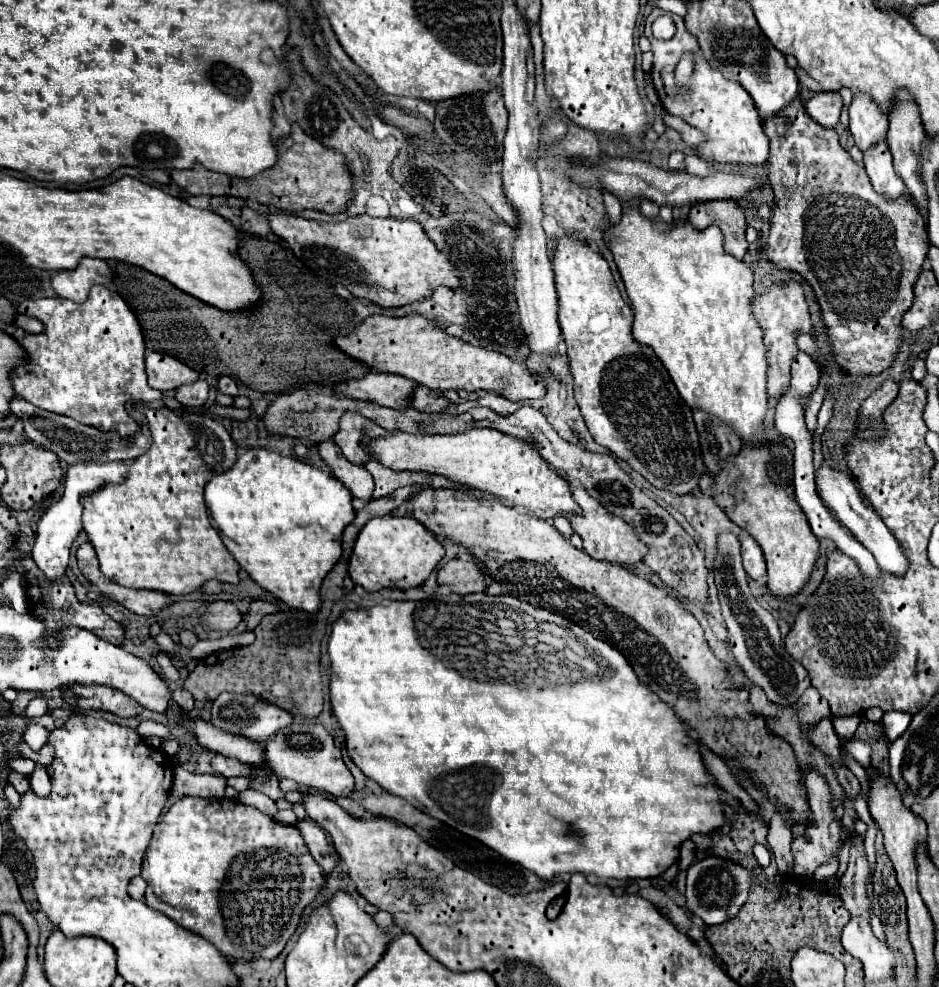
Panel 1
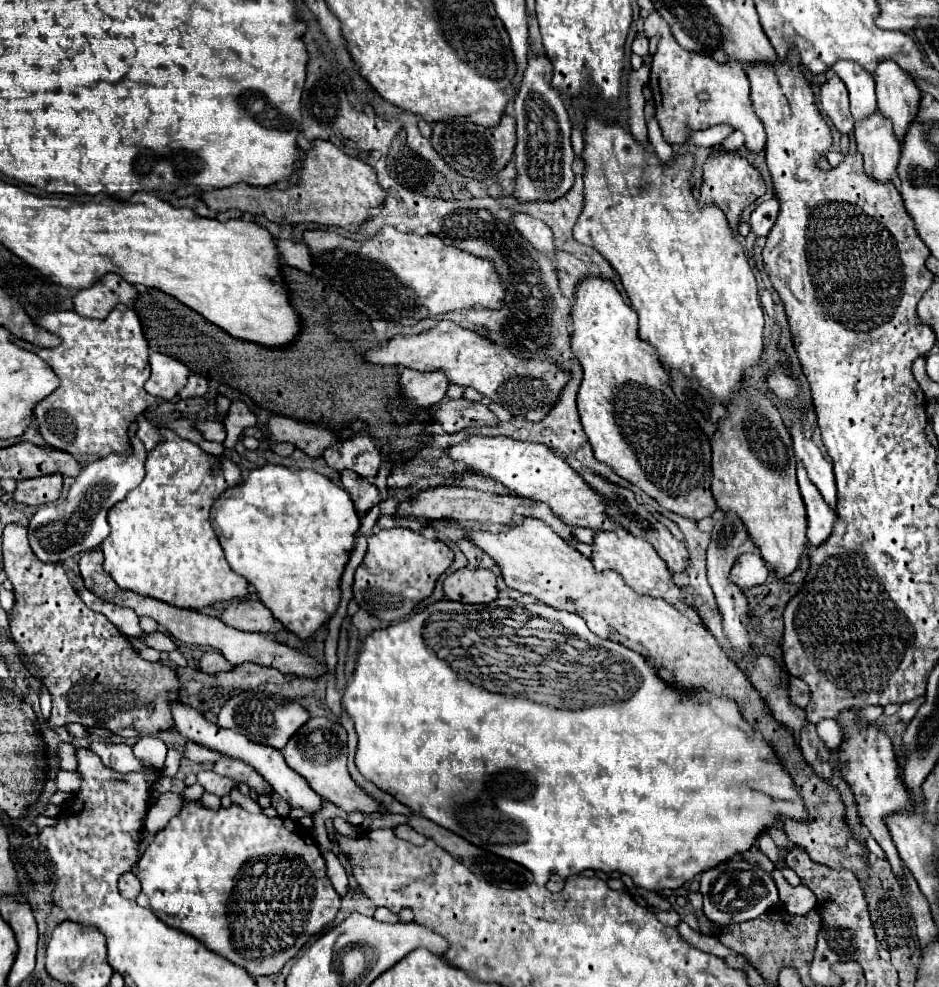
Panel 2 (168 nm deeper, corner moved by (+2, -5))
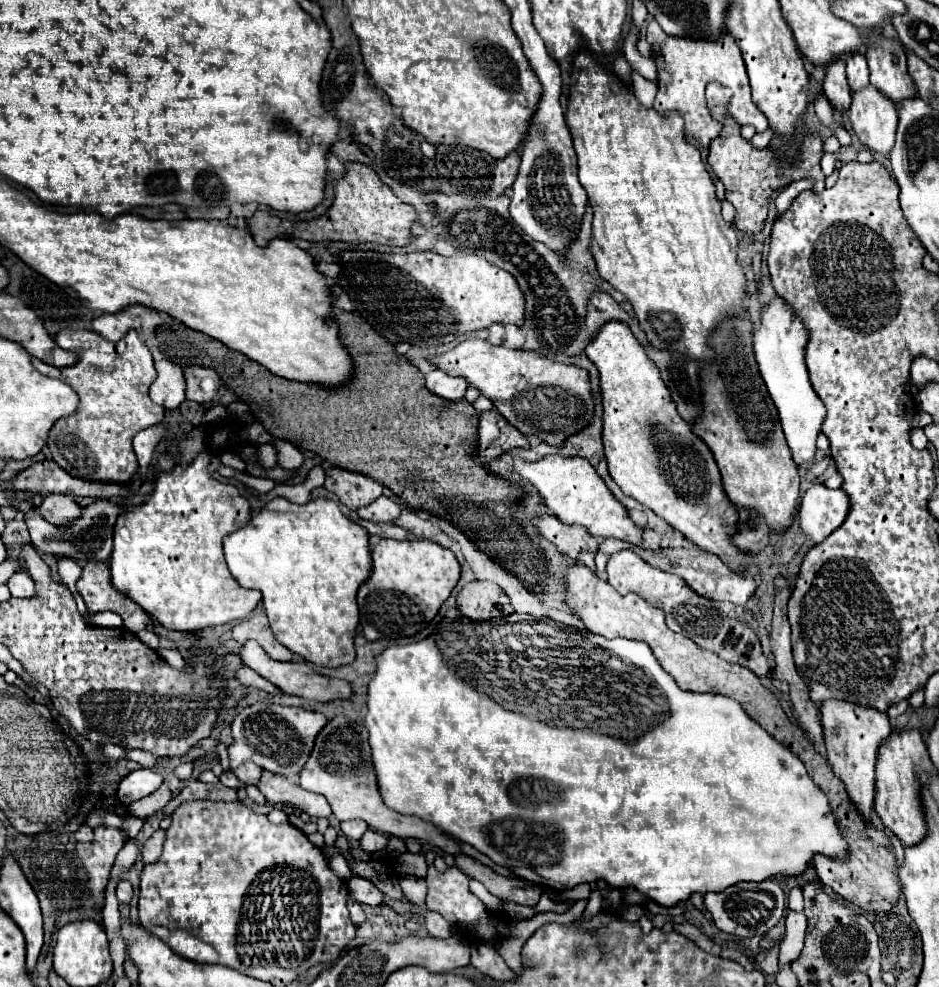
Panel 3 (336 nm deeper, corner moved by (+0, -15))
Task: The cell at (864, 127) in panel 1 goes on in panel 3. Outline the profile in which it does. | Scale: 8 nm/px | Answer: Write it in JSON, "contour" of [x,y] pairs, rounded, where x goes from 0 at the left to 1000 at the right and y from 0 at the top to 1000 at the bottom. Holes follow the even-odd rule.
{"contour":[[[905,56],[901,60],[901,76],[903,76],[903,86],[907,94],[924,86],[924,66],[922,66],[920,56]]]}

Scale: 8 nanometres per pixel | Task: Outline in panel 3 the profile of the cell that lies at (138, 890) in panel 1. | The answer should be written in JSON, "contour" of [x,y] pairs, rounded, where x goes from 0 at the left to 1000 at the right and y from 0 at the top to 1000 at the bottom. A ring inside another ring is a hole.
{"contour":[[[128,893],[124,905],[126,905],[126,913],[128,915],[138,915],[141,909],[143,909],[143,899],[141,899],[138,893]]]}

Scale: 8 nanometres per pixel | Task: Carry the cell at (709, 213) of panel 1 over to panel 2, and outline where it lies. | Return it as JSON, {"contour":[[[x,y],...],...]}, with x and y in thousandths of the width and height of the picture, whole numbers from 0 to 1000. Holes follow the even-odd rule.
{"contour":[[[767,149],[758,151],[756,159],[750,165],[750,187],[748,187],[748,196],[745,196],[748,206],[763,206],[771,214],[775,226],[784,232],[786,220],[792,214],[792,210],[801,208],[814,196],[816,196],[814,181],[803,167],[799,167],[784,153],[769,153]]]}

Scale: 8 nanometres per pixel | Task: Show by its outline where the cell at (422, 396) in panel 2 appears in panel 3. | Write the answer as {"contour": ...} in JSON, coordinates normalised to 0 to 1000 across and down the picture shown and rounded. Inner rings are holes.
{"contour":[[[460,376],[456,380],[452,380],[454,384],[454,394],[471,404],[477,404],[477,406],[488,406],[494,402],[494,396],[498,394],[498,388],[496,384],[492,382],[479,382],[475,380],[473,376]]]}

